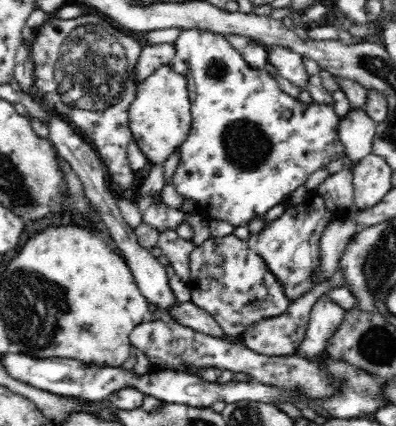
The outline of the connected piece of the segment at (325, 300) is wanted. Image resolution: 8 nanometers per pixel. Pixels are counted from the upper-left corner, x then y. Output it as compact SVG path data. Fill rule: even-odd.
M327 294L319 296L312 305L307 336L295 349L293 356L315 361L326 355L327 340L341 327L345 312L346 310L332 301Z

